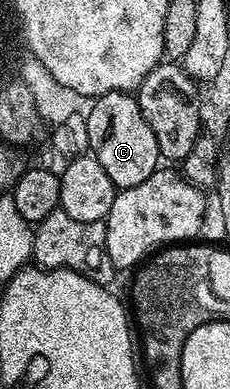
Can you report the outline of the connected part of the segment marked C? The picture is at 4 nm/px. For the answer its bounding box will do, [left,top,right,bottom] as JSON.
[85,90,160,190]

